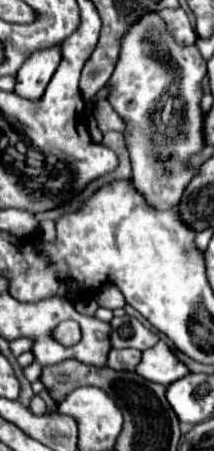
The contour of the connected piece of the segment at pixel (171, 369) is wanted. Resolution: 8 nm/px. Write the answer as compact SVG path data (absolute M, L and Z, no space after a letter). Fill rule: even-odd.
M156 343L156 347L150 347L142 353L142 361L136 367L136 373L144 379L152 379L160 385L170 385L184 375L190 373L190 369L174 355L174 351L164 343Z

